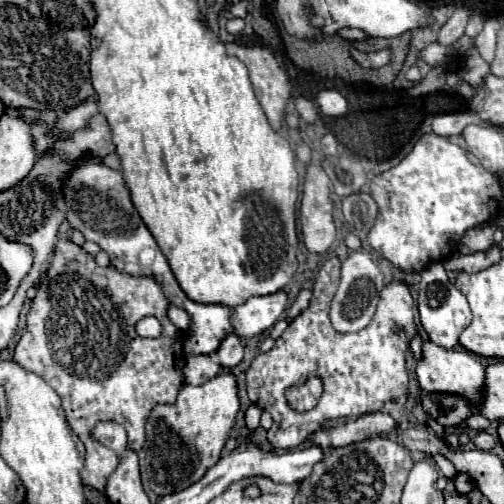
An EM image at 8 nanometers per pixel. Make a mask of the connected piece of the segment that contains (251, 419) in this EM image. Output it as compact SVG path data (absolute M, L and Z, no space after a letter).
M254 404L246 410L246 426L248 426L250 432L254 432L260 426L260 414L262 414L262 410Z

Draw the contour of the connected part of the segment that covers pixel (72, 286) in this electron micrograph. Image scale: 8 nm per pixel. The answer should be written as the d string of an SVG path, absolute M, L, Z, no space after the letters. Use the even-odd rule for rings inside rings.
M66 238L58 240L54 256L50 260L50 268L44 280L38 284L34 300L30 302L26 328L16 344L14 360L26 370L42 376L62 398L66 420L74 434L86 446L86 460L80 472L82 484L98 492L104 492L106 480L116 470L120 456L104 444L94 444L94 440L90 438L92 426L100 420L114 420L124 424L128 430L128 448L138 452L144 446L144 424L154 404L172 404L184 384L182 330L176 328L166 316L168 306L170 300L162 296L162 288L152 278L122 274L114 266L100 268L94 256L90 256L82 246L76 246L72 240ZM146 316L156 316L160 320L162 334L158 338L140 338L136 334L136 322Z

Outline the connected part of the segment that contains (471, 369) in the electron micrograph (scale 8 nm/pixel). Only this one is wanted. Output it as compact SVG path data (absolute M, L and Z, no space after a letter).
M430 340L422 344L422 356L416 360L414 368L422 390L426 392L452 392L464 396L470 404L478 406L482 400L482 386L484 386L484 366L472 358L468 350L446 350Z

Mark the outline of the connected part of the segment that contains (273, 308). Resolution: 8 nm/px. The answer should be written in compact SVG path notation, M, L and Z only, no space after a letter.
M284 290L246 300L244 304L234 308L232 316L234 334L238 334L240 338L252 338L256 334L262 334L280 320L280 314L284 314L288 306L290 296Z

